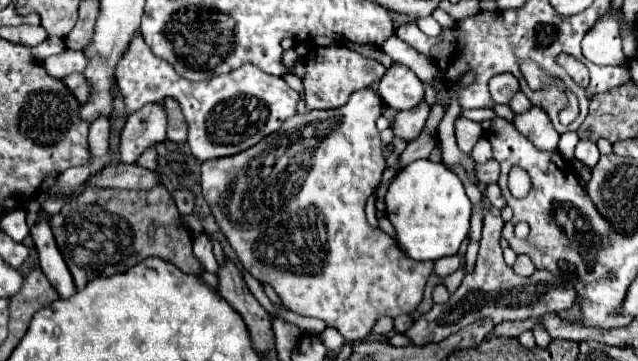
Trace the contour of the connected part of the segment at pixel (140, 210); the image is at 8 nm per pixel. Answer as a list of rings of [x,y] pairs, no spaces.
[[[164,185],[150,191],[92,187],[64,203],[62,211],[50,217],[50,227],[76,287],[82,289],[90,279],[124,273],[146,257],[162,257],[180,271],[198,275],[204,267],[194,257],[192,237],[178,225],[178,217],[174,199]]]

